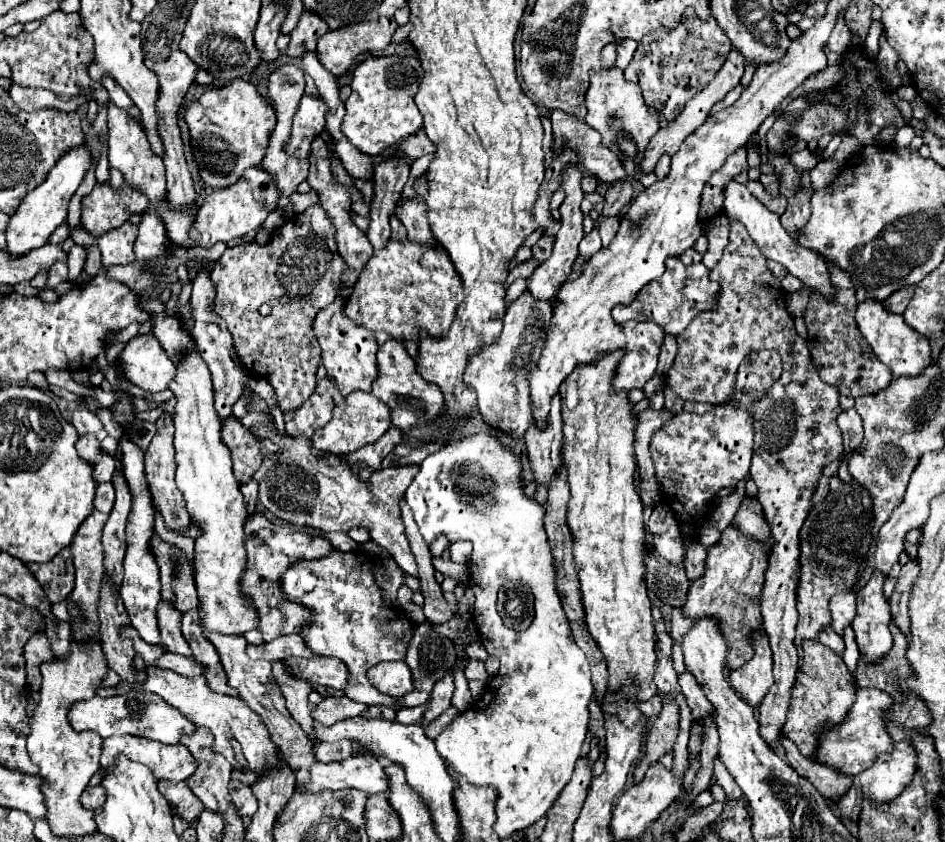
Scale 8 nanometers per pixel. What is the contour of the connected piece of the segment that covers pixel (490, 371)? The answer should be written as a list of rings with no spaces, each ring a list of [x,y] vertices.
[[[526,289],[516,301],[508,305],[500,337],[492,345],[482,347],[480,353],[470,355],[470,365],[464,373],[466,385],[478,393],[478,407],[484,419],[496,429],[510,433],[514,439],[520,439],[526,433],[532,419],[528,375],[536,367],[544,349],[546,325],[552,319],[552,313],[554,309],[548,301],[534,299]]]

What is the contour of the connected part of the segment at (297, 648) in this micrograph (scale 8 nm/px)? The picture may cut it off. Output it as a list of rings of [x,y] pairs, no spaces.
[[[292,633],[286,637],[278,637],[270,643],[264,643],[260,647],[248,647],[248,653],[254,655],[254,651],[258,651],[258,655],[266,661],[274,661],[274,659],[288,659],[288,657],[316,657],[316,653],[306,645],[306,641],[302,639],[300,633]]]

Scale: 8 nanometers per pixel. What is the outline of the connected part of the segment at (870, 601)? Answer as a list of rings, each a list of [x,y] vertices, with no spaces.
[[[874,571],[864,587],[856,595],[856,617],[852,627],[856,631],[856,643],[860,647],[860,657],[866,661],[878,661],[892,649],[890,625],[890,603],[884,595],[886,575]]]

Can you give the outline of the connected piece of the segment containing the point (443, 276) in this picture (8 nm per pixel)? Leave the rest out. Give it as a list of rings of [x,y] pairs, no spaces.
[[[388,241],[388,245],[370,257],[366,269],[360,273],[354,291],[346,303],[344,313],[358,325],[370,331],[384,331],[396,341],[420,341],[420,331],[424,329],[430,337],[444,337],[454,321],[456,307],[462,303],[462,279],[454,269],[448,253],[438,249],[426,249],[426,245],[414,245],[412,241]]]

